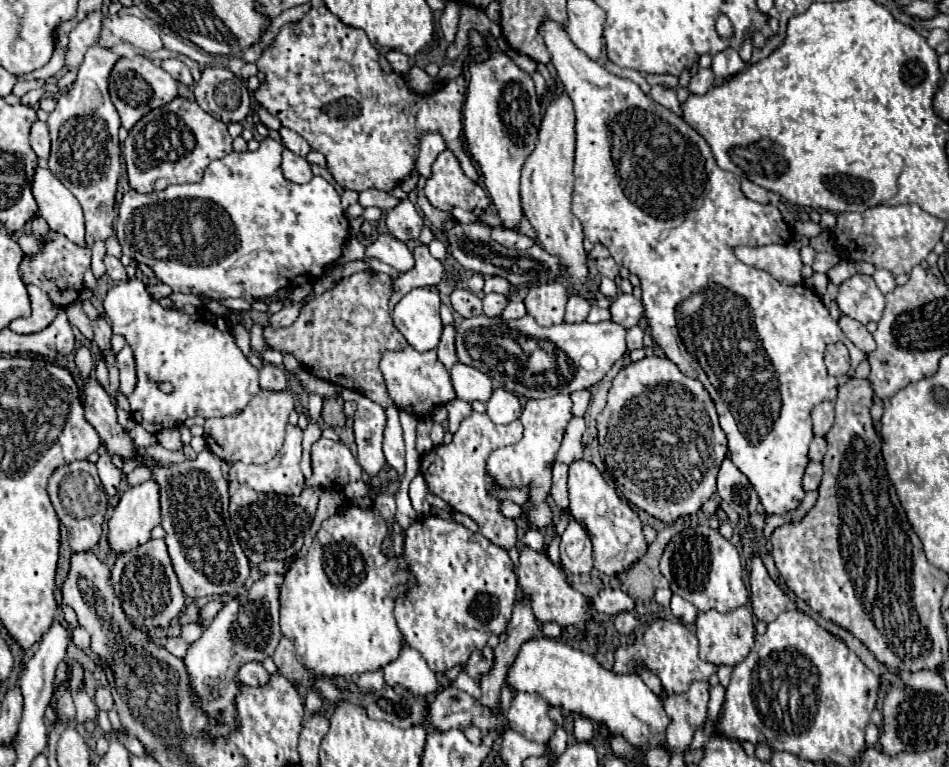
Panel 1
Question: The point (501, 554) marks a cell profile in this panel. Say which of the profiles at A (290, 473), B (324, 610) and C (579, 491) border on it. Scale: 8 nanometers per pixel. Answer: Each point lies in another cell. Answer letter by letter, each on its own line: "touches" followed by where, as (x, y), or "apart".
A: apart
B: touches (400, 595)
C: apart

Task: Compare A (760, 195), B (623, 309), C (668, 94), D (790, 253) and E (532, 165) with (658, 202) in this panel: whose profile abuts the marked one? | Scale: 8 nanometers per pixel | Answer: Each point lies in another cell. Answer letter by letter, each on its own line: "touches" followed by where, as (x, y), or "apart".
A: touches (749, 197)
B: touches (643, 307)
C: touches (663, 106)
D: touches (759, 267)
E: touches (574, 163)

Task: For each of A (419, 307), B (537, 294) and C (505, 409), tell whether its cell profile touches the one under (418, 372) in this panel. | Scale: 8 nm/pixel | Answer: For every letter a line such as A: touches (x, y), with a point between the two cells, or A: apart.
A: touches (419, 350)
B: apart
C: apart

